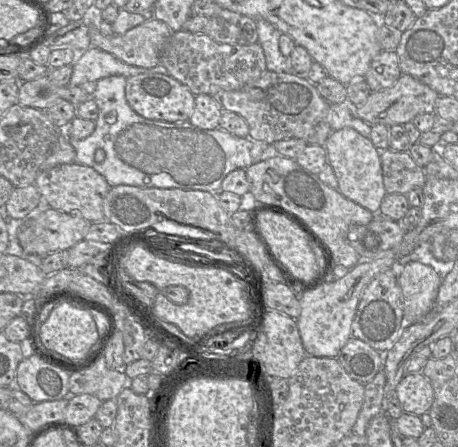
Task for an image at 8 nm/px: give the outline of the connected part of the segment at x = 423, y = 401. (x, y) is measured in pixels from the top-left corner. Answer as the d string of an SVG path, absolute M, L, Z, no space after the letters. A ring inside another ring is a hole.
M420 373L405 375L398 383L395 396L404 413L422 416L429 413L434 390L429 379Z

